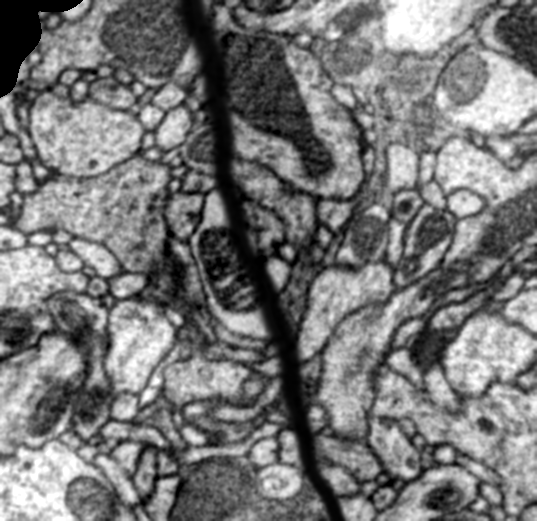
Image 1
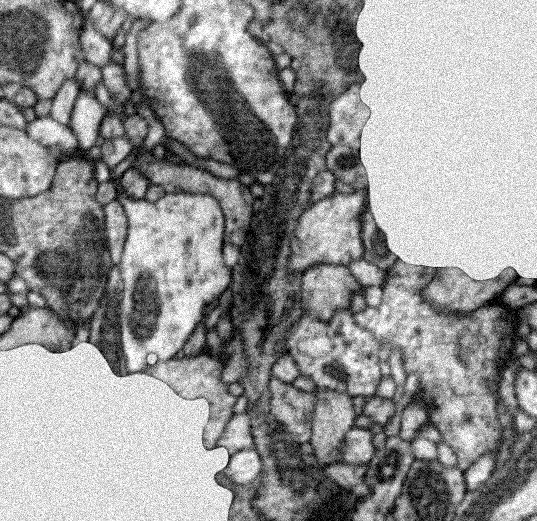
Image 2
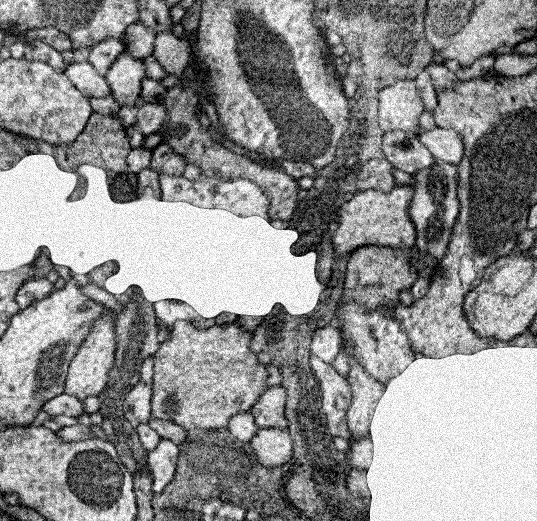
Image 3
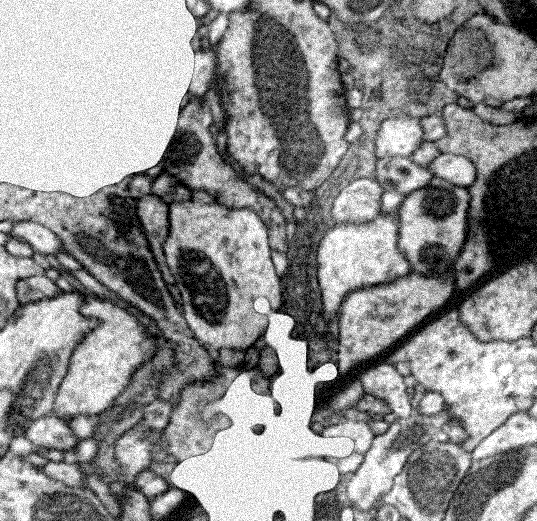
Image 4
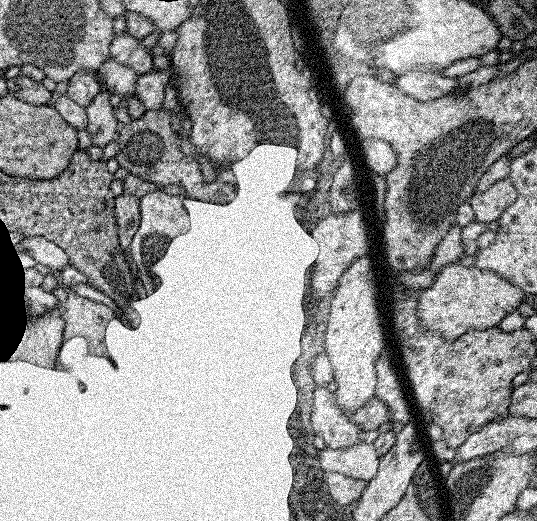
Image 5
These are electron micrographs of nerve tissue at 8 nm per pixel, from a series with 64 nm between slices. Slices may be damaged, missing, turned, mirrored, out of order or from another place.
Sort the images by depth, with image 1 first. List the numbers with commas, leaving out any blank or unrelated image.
1, 5, 4, 3, 2

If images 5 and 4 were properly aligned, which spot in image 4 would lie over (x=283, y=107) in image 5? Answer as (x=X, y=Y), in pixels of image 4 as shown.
(x=312, y=130)

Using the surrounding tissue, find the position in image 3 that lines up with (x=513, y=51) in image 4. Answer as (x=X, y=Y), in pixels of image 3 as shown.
(x=487, y=3)

